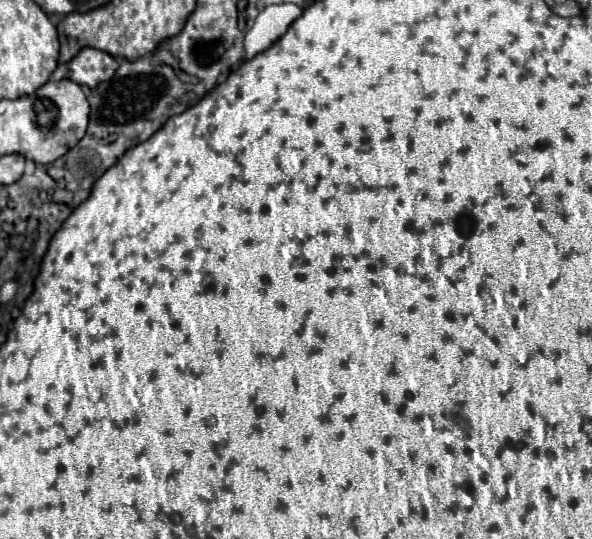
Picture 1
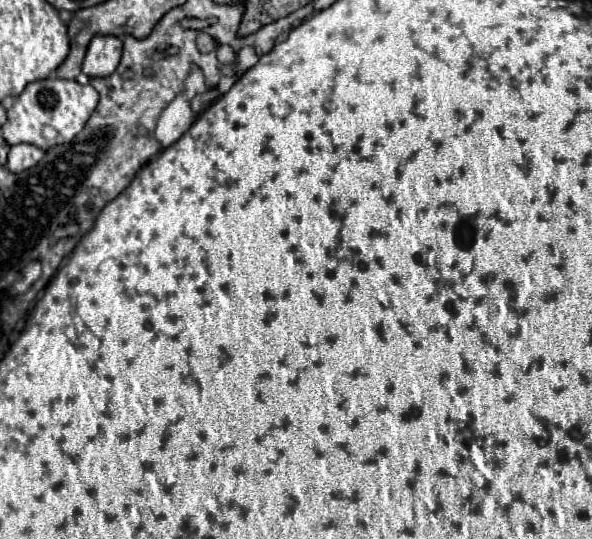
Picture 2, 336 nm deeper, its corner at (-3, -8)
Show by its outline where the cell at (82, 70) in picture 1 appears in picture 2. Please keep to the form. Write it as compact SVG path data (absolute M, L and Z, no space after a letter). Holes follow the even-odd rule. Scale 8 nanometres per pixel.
M94 36L84 64L82 64L82 72L90 78L104 78L110 76L118 64L120 64L120 56L122 56L122 40L116 36Z

